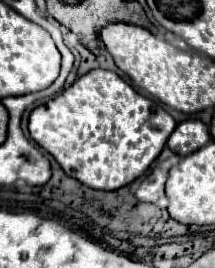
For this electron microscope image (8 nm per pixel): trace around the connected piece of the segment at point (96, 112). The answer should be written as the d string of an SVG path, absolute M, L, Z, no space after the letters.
M95 68L81 76L59 96L37 106L29 116L31 138L47 150L71 178L95 190L117 190L137 180L161 154L167 138L175 130L175 120L157 102L135 92L119 74Z

